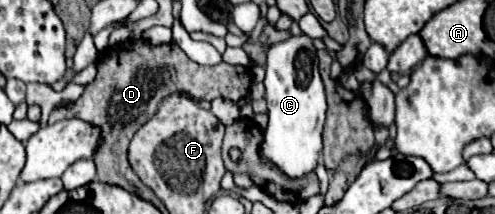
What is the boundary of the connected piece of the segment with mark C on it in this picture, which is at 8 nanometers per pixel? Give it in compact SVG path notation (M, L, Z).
M291 36L285 42L273 44L267 52L265 100L269 124L263 132L259 154L275 164L289 178L301 178L313 172L321 158L321 132L325 122L325 88L317 68L315 46L309 36Z

